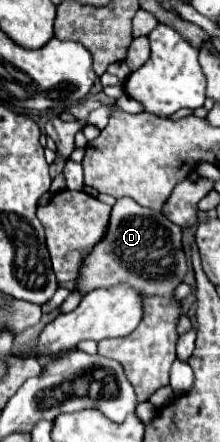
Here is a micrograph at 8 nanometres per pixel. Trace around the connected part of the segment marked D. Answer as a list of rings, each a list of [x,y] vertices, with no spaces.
[[[127,196],[115,202],[103,238],[83,258],[79,268],[75,292],[81,296],[93,288],[113,288],[117,284],[131,284],[143,296],[141,324],[125,338],[99,342],[99,354],[123,366],[139,402],[145,402],[155,390],[169,384],[169,370],[175,362],[179,338],[177,320],[181,316],[181,304],[173,298],[173,292],[185,274],[187,258],[181,246],[181,226],[167,220],[161,212],[139,206]]]

